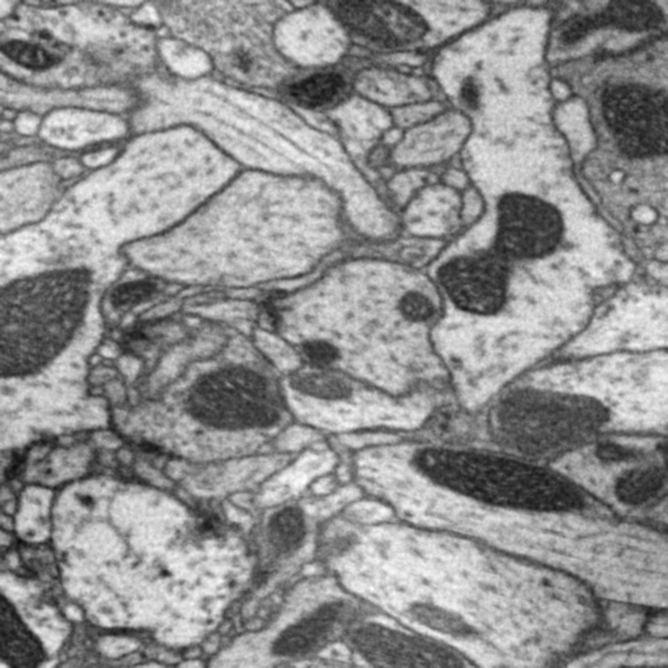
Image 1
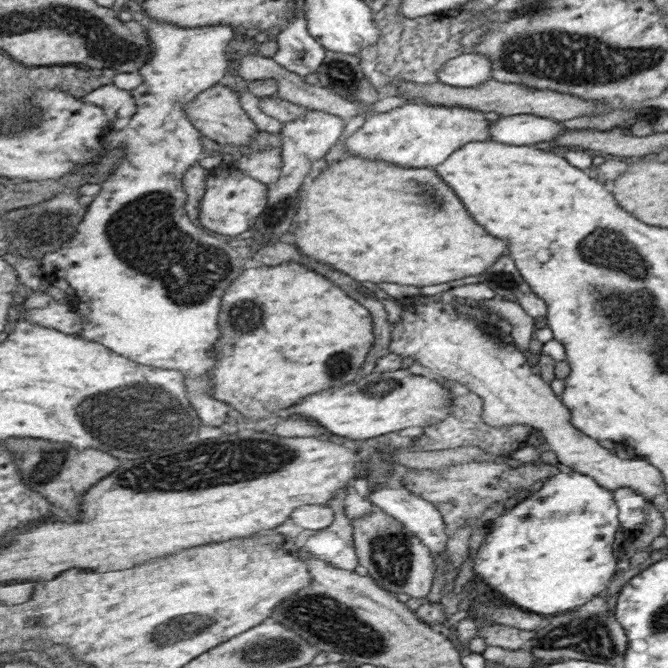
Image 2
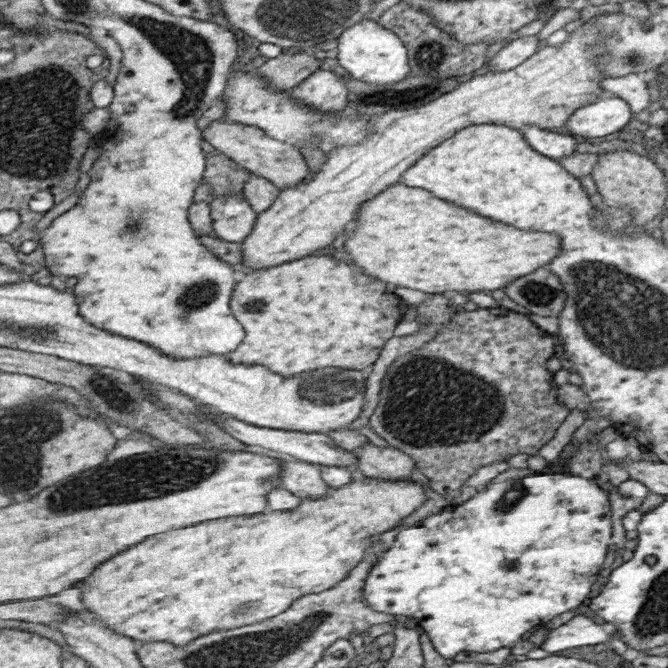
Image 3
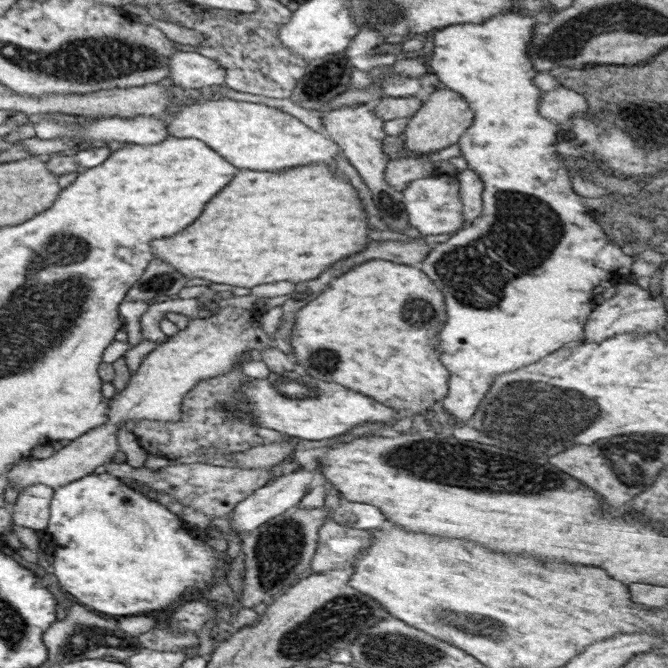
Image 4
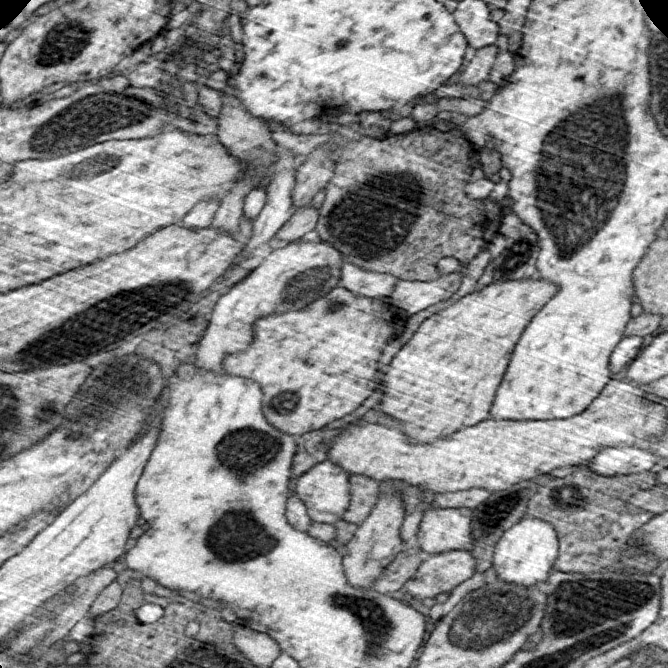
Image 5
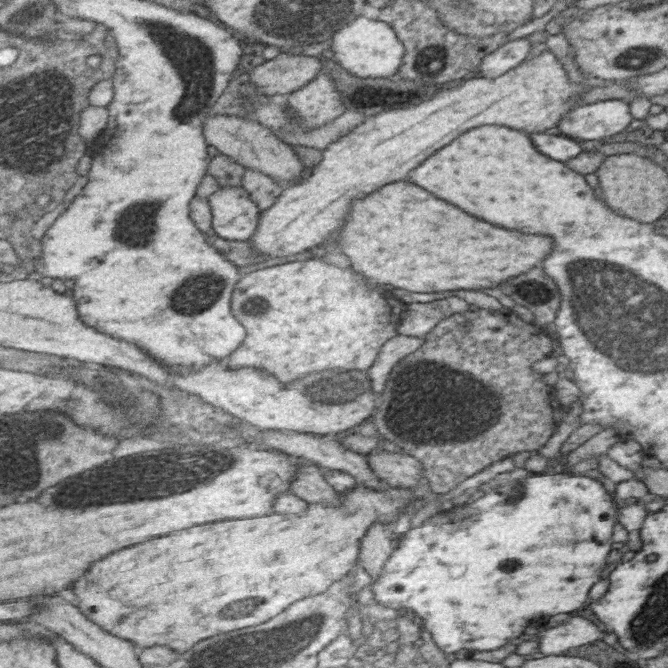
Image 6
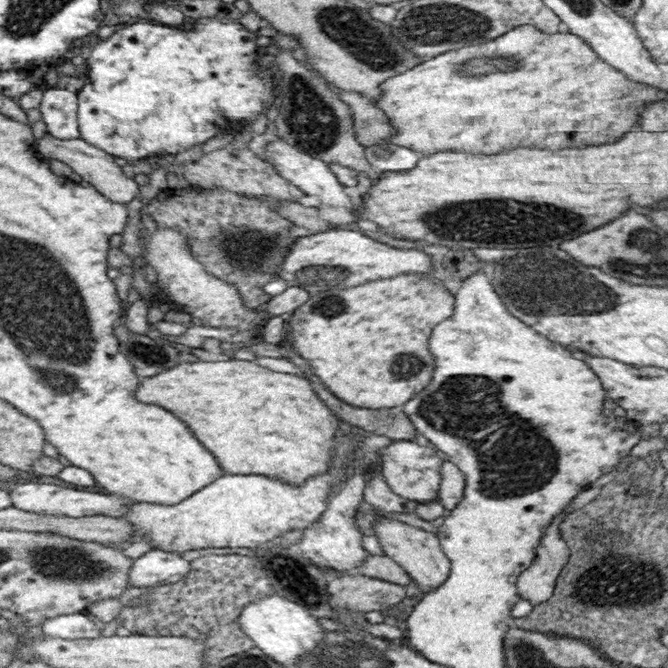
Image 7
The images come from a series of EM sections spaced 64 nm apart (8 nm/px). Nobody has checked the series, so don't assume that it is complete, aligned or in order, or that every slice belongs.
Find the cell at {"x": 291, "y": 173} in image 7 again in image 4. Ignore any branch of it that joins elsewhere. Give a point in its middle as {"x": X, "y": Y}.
{"x": 271, "y": 500}

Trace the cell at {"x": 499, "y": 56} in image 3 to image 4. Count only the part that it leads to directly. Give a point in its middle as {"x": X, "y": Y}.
{"x": 191, "y": 70}

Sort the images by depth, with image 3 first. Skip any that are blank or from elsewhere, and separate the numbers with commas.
3, 6, 5, 1, 7, 4, 2

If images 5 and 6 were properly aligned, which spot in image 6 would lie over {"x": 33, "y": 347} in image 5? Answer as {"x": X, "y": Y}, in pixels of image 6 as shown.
{"x": 82, "y": 498}

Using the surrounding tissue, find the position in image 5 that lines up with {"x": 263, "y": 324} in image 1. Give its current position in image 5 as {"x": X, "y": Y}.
{"x": 392, "y": 298}

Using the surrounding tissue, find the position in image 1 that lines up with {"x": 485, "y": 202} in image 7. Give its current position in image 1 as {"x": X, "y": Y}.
{"x": 466, "y": 492}

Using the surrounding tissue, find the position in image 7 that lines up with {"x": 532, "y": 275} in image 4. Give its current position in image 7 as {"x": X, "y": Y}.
{"x": 531, "y": 417}

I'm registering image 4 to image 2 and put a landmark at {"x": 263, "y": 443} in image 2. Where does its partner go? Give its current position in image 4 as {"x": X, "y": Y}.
{"x": 404, "y": 443}

